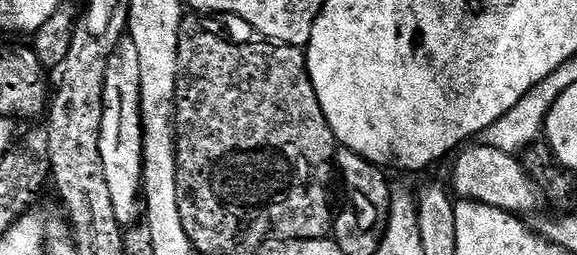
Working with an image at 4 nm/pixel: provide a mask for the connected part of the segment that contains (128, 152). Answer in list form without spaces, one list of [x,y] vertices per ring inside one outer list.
[[[122,38],[108,58],[106,81],[104,82],[104,112],[100,152],[102,173],[106,177],[106,189],[110,189],[110,203],[120,226],[131,229],[141,222],[146,208],[142,202],[144,194],[144,126],[140,116],[140,78],[138,49],[130,38]]]

